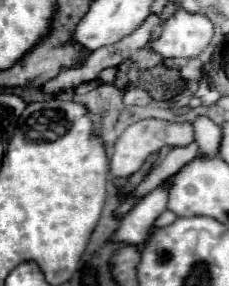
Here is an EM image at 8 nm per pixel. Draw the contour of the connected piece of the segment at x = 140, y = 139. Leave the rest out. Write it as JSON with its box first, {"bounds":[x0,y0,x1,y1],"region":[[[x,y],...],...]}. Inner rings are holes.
{"bounds":[110,119,194,177],"region":[[[142,119],[138,123],[132,123],[116,141],[114,155],[110,161],[110,171],[114,177],[130,177],[136,173],[142,163],[162,147],[186,147],[194,141],[194,129],[188,121],[162,121],[162,119]]]}

